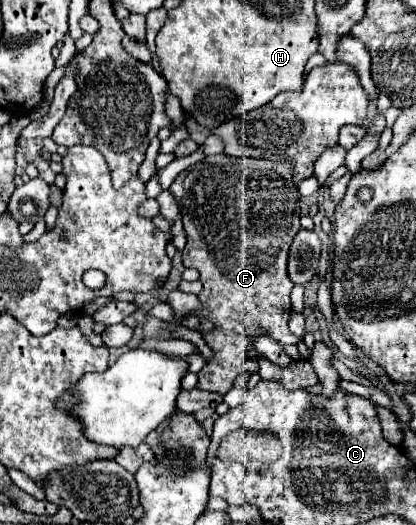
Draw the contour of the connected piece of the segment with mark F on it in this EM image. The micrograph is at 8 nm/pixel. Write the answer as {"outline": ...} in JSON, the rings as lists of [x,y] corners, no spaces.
{"outline":[[[211,155],[211,157],[205,157],[203,161],[199,161],[197,165],[193,167],[187,167],[185,171],[181,171],[175,181],[171,183],[169,191],[171,195],[175,197],[179,209],[181,209],[181,219],[183,219],[183,227],[185,227],[185,233],[187,233],[187,245],[185,249],[181,251],[183,255],[183,265],[185,267],[195,267],[201,277],[199,281],[203,283],[203,291],[197,295],[199,301],[201,301],[201,309],[193,311],[191,315],[197,315],[201,319],[209,319],[213,323],[213,329],[209,331],[203,331],[203,339],[205,343],[209,345],[209,349],[213,351],[213,361],[207,361],[205,367],[197,373],[199,375],[199,383],[197,383],[197,389],[203,389],[203,391],[211,391],[211,393],[219,393],[219,395],[225,395],[231,387],[233,387],[233,381],[237,375],[241,375],[245,369],[243,369],[243,363],[247,361],[249,357],[249,351],[253,349],[251,341],[255,337],[261,337],[261,335],[267,335],[279,343],[285,343],[285,345],[297,345],[299,343],[299,337],[295,337],[289,327],[287,327],[287,321],[289,321],[289,315],[291,315],[291,301],[289,301],[289,293],[293,289],[293,281],[289,279],[287,275],[287,257],[289,257],[289,247],[293,243],[293,237],[297,235],[297,231],[301,229],[299,225],[299,193],[297,193],[297,187],[295,183],[291,181],[291,165],[293,163],[275,163],[275,161],[261,161],[261,159],[233,159],[229,155]]]}

